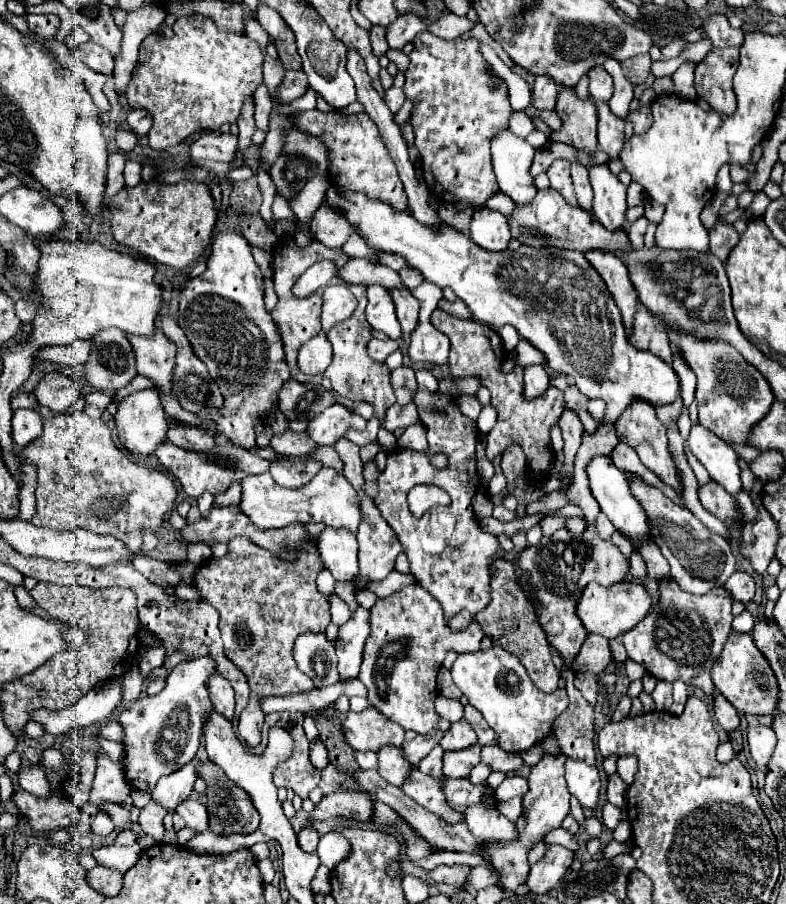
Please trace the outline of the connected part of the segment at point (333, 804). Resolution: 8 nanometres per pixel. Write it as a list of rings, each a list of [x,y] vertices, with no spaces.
[[[334,791],[304,817],[308,825],[314,825],[316,821],[328,821],[328,817],[352,817],[356,821],[368,821],[372,805],[374,803],[370,801],[370,795],[364,791]]]

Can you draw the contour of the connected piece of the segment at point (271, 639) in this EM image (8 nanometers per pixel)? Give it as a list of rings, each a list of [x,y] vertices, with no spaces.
[[[234,537],[228,543],[228,553],[222,559],[210,557],[194,573],[194,587],[200,599],[216,607],[216,611],[220,613],[220,633],[224,641],[224,653],[246,675],[250,685],[249,702],[240,713],[238,721],[238,733],[248,747],[254,747],[261,741],[264,724],[260,709],[262,697],[284,697],[284,695],[294,695],[314,689],[310,677],[298,671],[296,661],[292,659],[292,647],[298,635],[308,631],[322,633],[330,623],[330,603],[316,591],[316,579],[323,570],[317,549],[310,539],[306,539],[296,547],[294,559],[284,559],[254,545],[248,537]]]

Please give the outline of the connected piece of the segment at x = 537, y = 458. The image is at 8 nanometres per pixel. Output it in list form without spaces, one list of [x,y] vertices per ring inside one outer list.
[[[436,309],[432,313],[432,325],[442,331],[448,339],[450,339],[450,373],[452,377],[480,377],[482,385],[490,389],[492,393],[492,407],[496,407],[498,411],[498,421],[494,425],[494,429],[486,435],[486,455],[492,461],[494,457],[502,455],[502,451],[516,443],[524,449],[526,457],[528,457],[528,467],[532,471],[530,477],[530,485],[538,485],[542,483],[540,479],[546,477],[554,453],[550,449],[550,427],[554,423],[558,423],[558,415],[564,411],[564,393],[550,387],[548,391],[544,391],[542,395],[538,395],[536,399],[524,401],[522,399],[522,371],[510,371],[510,373],[502,373],[500,365],[504,359],[504,349],[502,349],[502,341],[498,337],[498,333],[494,329],[490,329],[488,325],[482,325],[474,319],[458,319],[454,315],[442,313],[440,309]]]

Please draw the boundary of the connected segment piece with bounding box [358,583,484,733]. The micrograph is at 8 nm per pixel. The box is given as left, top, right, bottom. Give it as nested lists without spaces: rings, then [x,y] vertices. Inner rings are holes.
[[[412,583],[390,597],[378,599],[370,609],[370,635],[364,643],[364,661],[358,679],[368,689],[368,701],[382,711],[390,721],[414,733],[428,733],[436,729],[438,713],[434,711],[436,675],[448,651],[468,653],[480,649],[484,637],[478,623],[472,621],[466,631],[452,633],[444,623],[442,609],[430,593]]]

